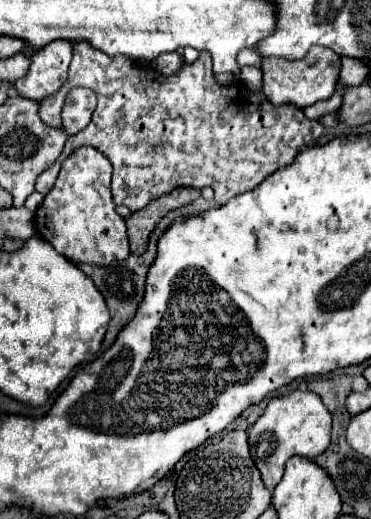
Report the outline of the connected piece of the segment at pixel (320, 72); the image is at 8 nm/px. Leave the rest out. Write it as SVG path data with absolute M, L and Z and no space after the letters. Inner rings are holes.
M312 47L304 59L298 61L284 61L284 59L262 59L262 91L264 95L280 105L280 103L292 103L296 107L308 107L312 103L330 99L334 95L334 85L340 75L342 57L330 51L328 47Z

